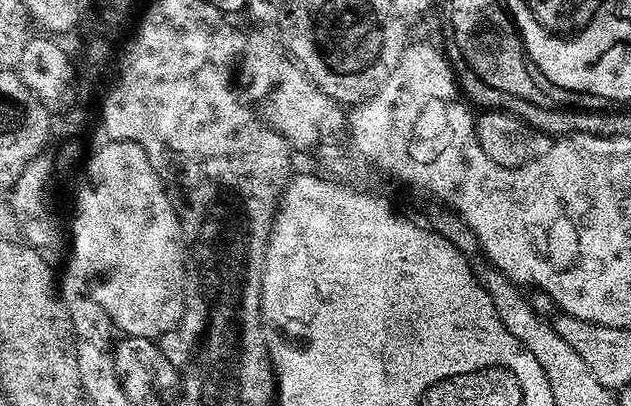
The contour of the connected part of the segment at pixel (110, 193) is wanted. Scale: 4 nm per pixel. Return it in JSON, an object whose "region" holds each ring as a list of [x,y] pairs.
{"region":[[[129,141],[105,142],[86,161],[88,174],[76,197],[72,229],[70,225],[72,260],[88,274],[94,299],[121,334],[158,339],[184,320],[180,220],[164,182],[146,159],[146,151]]]}

